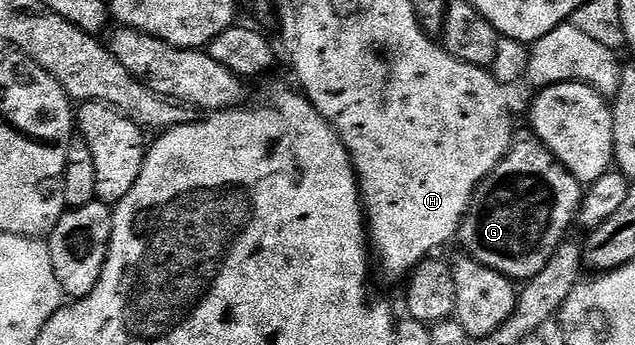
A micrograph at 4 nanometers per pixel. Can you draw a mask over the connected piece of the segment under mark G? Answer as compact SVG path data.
M527 127L512 136L509 151L491 172L489 181L475 188L471 205L459 226L457 237L460 242L463 240L462 252L516 283L525 283L537 275L545 263L549 263L553 251L557 251L557 247L568 236L567 228L571 221L573 225L576 220L584 190L581 182L551 154L551 147L546 140Z

